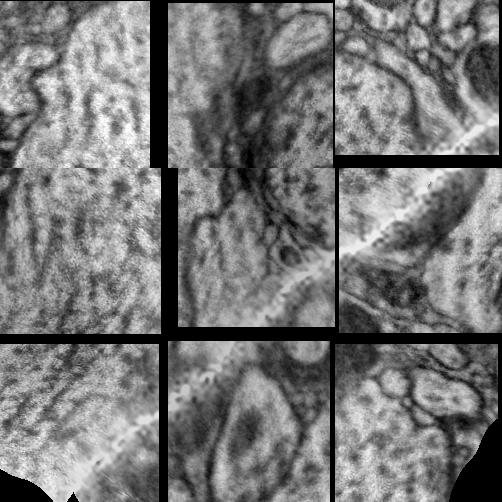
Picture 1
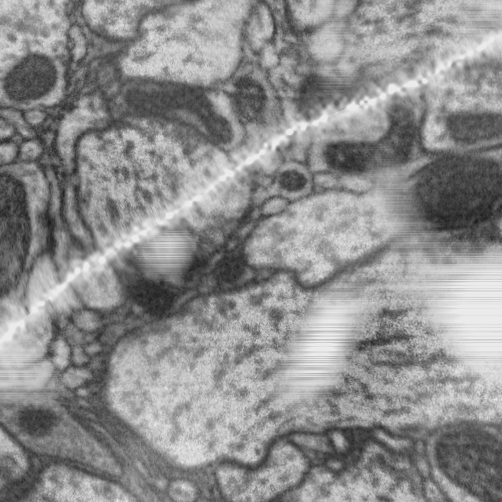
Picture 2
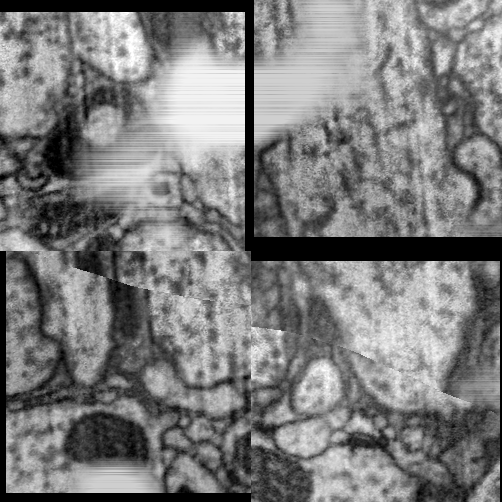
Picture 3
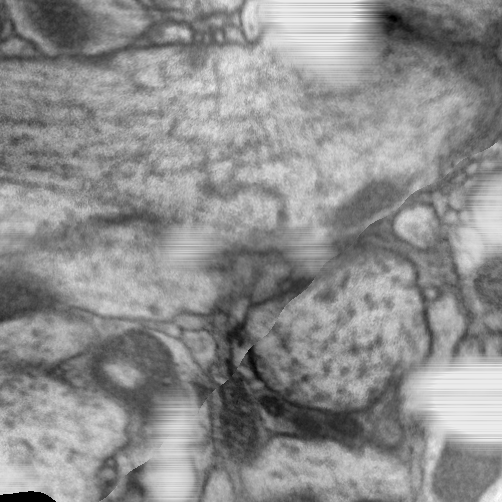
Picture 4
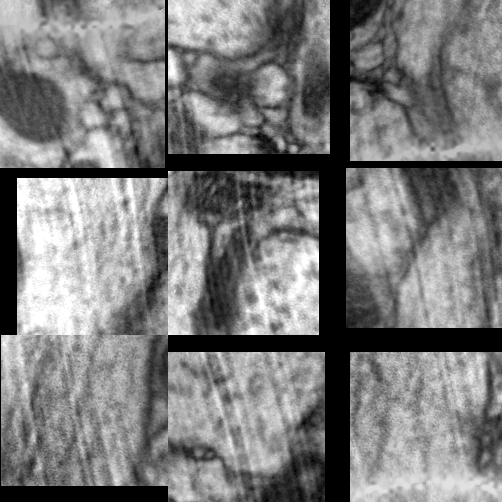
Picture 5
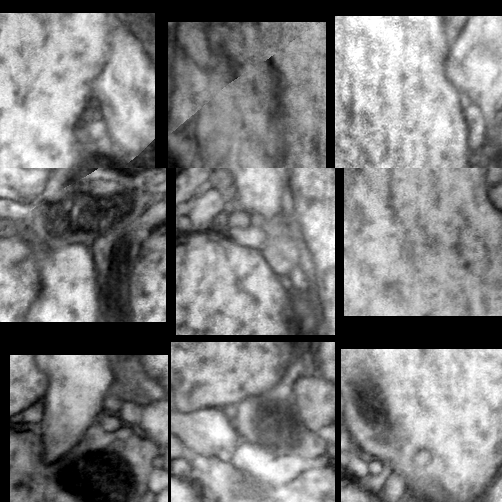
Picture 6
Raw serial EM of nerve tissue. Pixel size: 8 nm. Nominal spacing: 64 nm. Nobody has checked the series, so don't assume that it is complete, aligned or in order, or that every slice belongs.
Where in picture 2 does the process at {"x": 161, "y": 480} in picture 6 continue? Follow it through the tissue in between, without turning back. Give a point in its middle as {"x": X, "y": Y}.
{"x": 34, "y": 117}

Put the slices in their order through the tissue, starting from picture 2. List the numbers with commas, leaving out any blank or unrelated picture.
2, 1, 3, 4, 5, 6

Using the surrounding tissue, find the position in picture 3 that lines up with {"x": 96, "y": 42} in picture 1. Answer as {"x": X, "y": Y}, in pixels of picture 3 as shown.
{"x": 438, "y": 287}

